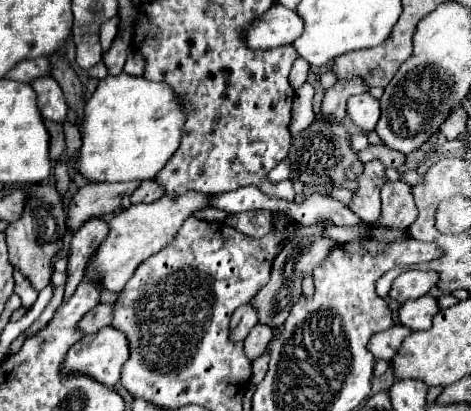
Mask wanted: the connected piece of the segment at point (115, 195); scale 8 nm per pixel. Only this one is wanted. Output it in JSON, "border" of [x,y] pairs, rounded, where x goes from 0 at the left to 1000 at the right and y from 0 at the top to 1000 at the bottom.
{"border":[[[297,440],[268,445],[187,445],[166,460],[149,489],[144,552],[157,562],[191,528],[217,528],[255,504],[263,474],[280,474],[297,455]]]}

